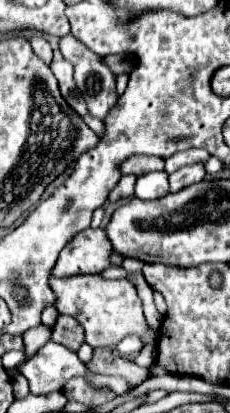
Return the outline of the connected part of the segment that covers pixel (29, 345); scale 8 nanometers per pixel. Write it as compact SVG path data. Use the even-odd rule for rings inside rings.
M37 324L37 328L29 328L29 332L23 334L23 340L25 340L25 352L27 352L27 358L33 356L47 340L51 338L51 328L45 326L45 324Z

